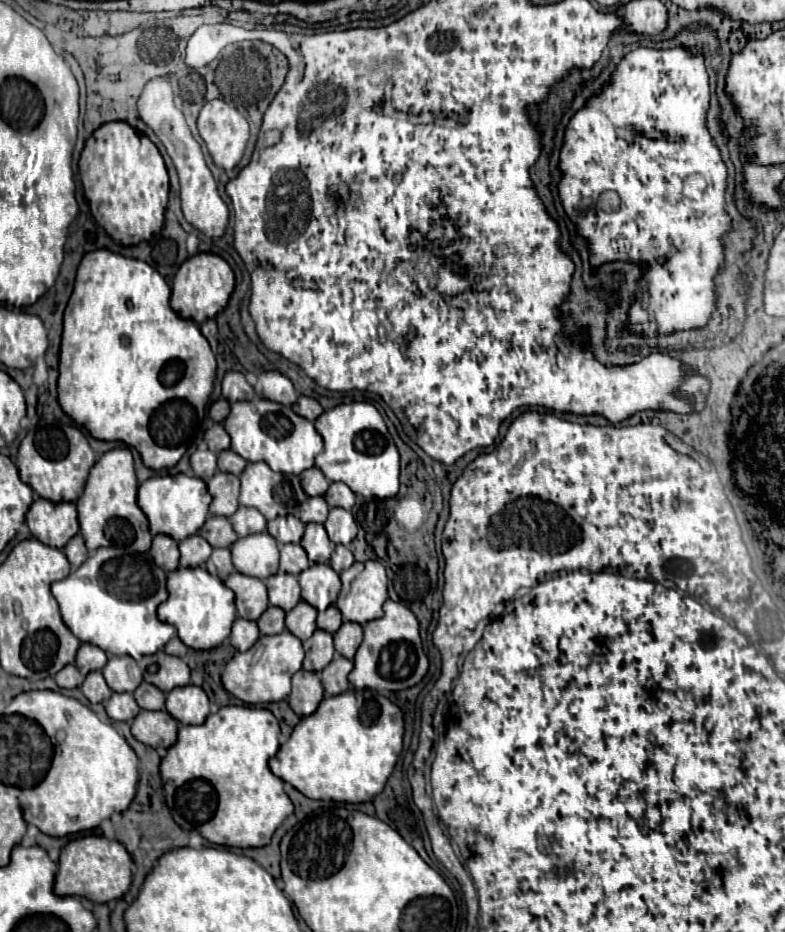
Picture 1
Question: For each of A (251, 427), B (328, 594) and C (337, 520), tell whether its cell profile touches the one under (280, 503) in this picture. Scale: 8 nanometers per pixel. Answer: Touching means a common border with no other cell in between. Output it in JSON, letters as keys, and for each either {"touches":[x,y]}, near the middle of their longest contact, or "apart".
{"A":{"touches":[268,467]},"B":"apart","C":"apart"}

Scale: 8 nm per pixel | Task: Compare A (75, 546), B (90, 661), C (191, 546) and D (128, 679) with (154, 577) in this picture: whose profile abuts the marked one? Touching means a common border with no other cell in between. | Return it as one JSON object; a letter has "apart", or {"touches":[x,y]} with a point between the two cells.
{"A":{"touches":[82,562]},"B":{"touches":[97,646]},"C":"apart","D":{"touches":[125,656]}}

